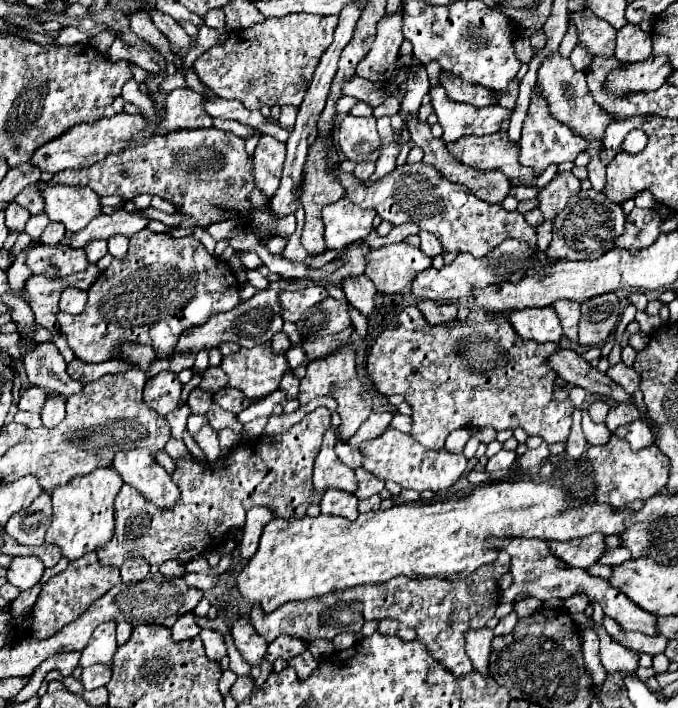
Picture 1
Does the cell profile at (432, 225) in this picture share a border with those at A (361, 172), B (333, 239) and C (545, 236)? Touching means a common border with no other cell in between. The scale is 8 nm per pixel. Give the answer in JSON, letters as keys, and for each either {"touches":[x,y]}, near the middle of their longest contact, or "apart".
{"A":{"touches":[357,178]},"B":{"touches":[359,205]},"C":{"touches":[535,237]}}

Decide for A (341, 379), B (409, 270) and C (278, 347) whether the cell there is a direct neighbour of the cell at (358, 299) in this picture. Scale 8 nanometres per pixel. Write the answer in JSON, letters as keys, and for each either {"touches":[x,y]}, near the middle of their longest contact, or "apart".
{"A":"apart","B":{"touches":[371,281]},"C":"apart"}

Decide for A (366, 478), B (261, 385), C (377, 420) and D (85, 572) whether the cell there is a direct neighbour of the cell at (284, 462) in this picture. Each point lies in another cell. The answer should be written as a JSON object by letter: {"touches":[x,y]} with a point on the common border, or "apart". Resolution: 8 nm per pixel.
{"A":"apart","B":"apart","C":{"touches":[330,421]},"D":{"touches":[102,563]}}

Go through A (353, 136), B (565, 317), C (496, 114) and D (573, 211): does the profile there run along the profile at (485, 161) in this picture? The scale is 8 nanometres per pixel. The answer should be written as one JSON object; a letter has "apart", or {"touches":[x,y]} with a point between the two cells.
{"A":"apart","B":"apart","C":{"touches":[472,135]},"D":"apart"}

